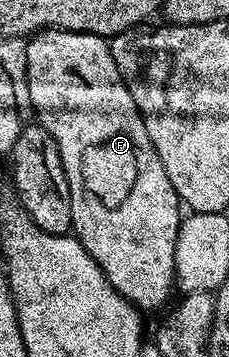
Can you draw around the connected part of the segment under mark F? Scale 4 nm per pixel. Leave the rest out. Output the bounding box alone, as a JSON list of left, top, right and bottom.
[26,28,182,310]

